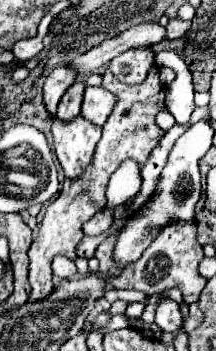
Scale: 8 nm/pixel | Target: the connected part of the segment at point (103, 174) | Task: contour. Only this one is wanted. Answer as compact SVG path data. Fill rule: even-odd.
M152 66L148 72L148 78L138 84L138 86L128 86L122 84L112 76L112 72L104 72L104 82L102 86L110 90L116 96L116 106L112 114L108 116L106 124L102 126L102 138L96 146L92 162L84 168L84 172L70 180L66 178L62 184L62 192L58 198L54 198L46 214L40 222L38 236L34 238L30 246L30 296L28 304L36 300L44 300L54 292L54 282L52 282L52 260L54 256L66 256L70 260L76 260L76 248L80 240L84 238L82 224L88 222L98 210L106 206L106 186L112 176L112 172L124 162L124 160L134 160L138 166L144 166L150 158L152 148L158 144L162 136L162 128L156 124L156 114L164 110L164 86L158 78L158 66Z

